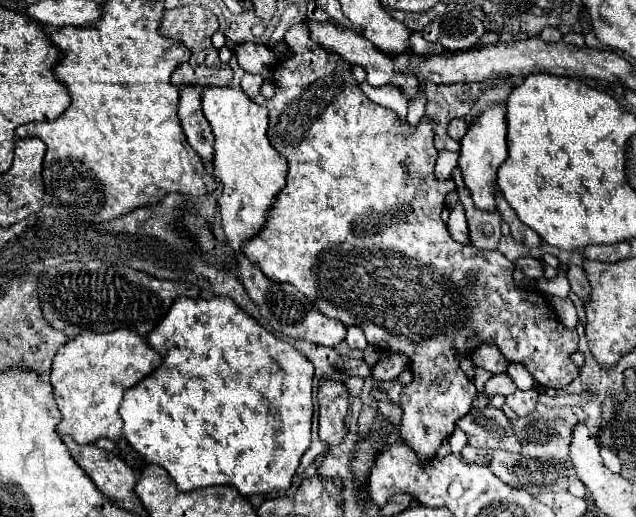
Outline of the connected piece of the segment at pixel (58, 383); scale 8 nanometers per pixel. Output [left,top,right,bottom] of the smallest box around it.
[51,329,159,445]

